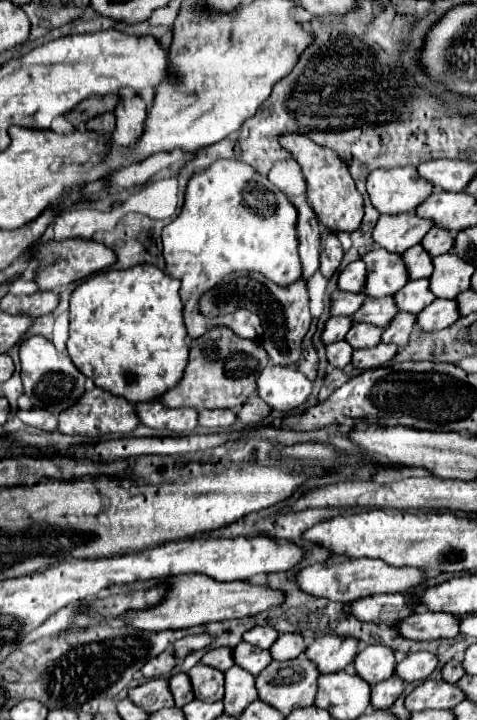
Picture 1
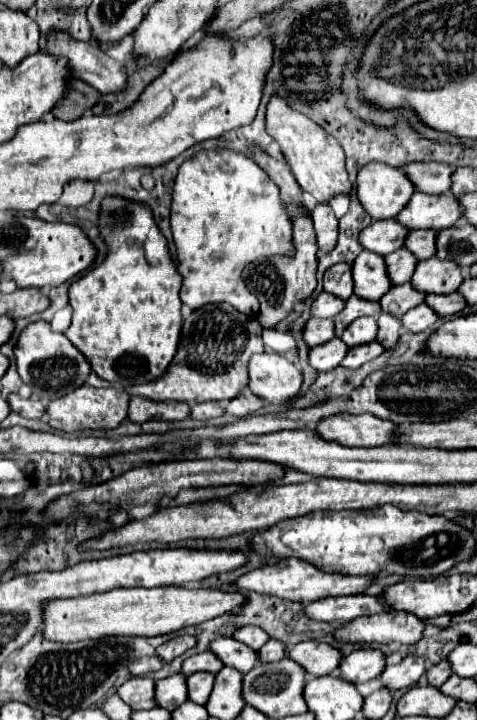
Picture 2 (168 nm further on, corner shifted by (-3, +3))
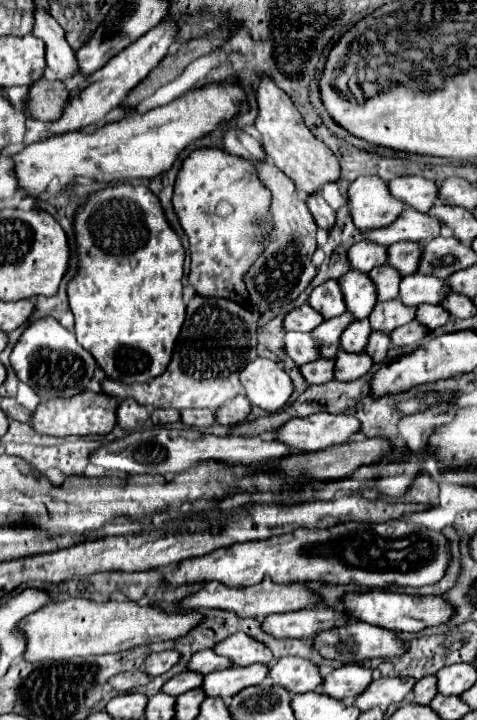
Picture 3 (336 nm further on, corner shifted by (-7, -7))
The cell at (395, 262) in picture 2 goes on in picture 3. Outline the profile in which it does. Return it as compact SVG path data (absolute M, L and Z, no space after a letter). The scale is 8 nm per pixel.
M384 264L380 268L374 268L370 272L376 288L378 288L378 300L394 300L398 298L398 290L400 290L400 280L402 274L396 272L396 268L392 268L390 264Z

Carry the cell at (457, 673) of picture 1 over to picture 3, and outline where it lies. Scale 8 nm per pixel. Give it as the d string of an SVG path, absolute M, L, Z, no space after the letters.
M424 676L422 680L416 682L414 686L414 694L416 694L416 702L418 704L430 704L432 698L438 694L438 688L436 688L436 682L438 678L436 676Z

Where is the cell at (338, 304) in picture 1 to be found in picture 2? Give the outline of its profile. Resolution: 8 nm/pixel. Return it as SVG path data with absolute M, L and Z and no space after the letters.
M320 292L310 306L310 314L312 318L334 318L342 308L344 308L344 300L336 296L332 298L332 294Z

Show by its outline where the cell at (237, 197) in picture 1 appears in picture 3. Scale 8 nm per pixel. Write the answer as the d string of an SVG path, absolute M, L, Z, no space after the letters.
M200 148L194 150L184 162L176 178L174 186L174 212L178 222L188 236L188 250L190 250L190 274L188 284L194 288L198 296L216 296L226 298L236 304L248 306L248 290L244 286L244 274L256 262L260 252L270 240L270 232L274 230L272 216L270 216L270 190L258 178L258 170L254 162L244 158L236 158L220 148Z

